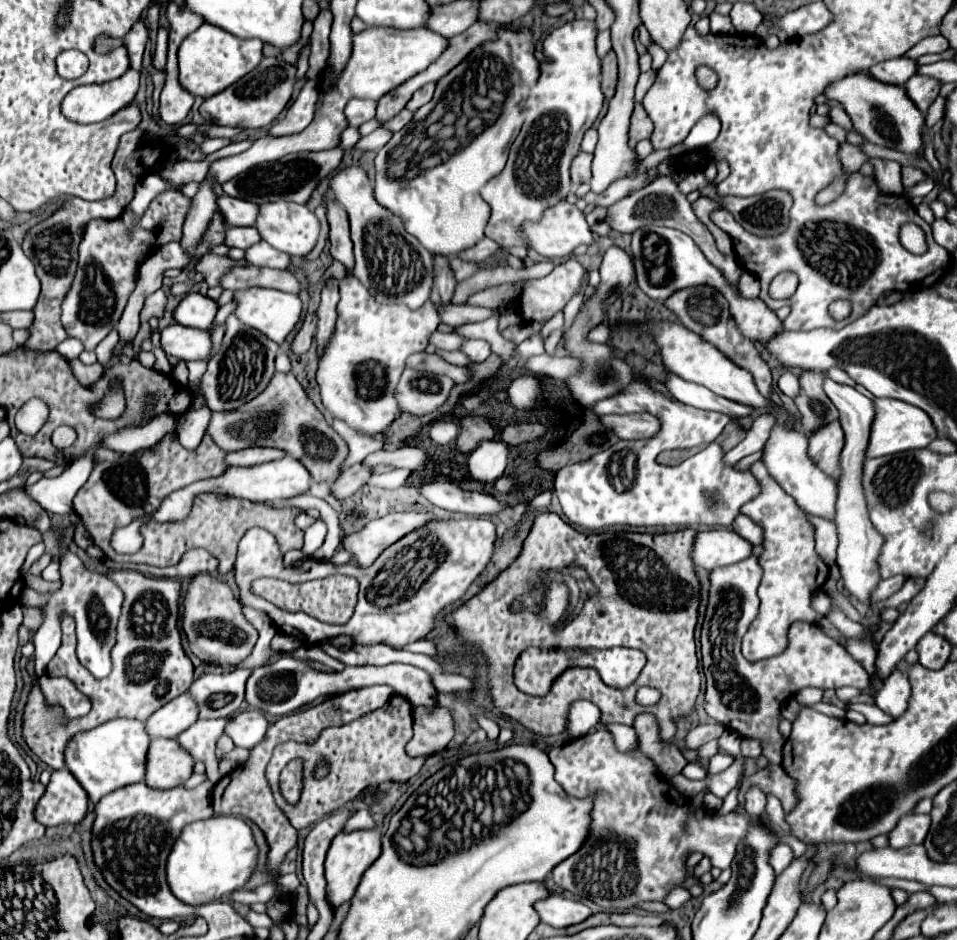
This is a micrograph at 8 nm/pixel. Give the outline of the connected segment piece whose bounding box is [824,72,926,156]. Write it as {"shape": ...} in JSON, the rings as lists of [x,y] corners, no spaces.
{"shape":[[[860,72],[860,74],[852,74],[832,86],[828,86],[824,94],[830,100],[838,100],[844,106],[844,110],[852,118],[854,130],[858,134],[862,134],[868,142],[898,150],[902,154],[922,156],[922,150],[924,150],[922,128],[924,128],[926,116],[912,104],[912,100],[906,96],[906,90],[902,86],[884,84],[884,82],[870,78],[868,74]]]}

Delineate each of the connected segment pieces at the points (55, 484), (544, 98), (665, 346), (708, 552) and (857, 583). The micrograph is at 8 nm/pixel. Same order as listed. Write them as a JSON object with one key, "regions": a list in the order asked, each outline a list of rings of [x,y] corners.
{"regions":[[[[84,454],[66,466],[58,478],[42,478],[34,486],[26,486],[26,492],[50,514],[72,512],[72,500],[76,492],[86,484],[92,472],[92,454]]],[[[572,20],[552,30],[542,44],[546,60],[540,62],[540,78],[526,98],[522,110],[524,126],[510,146],[504,170],[480,188],[480,196],[492,208],[486,236],[502,248],[530,248],[530,244],[522,240],[522,224],[540,220],[546,208],[558,204],[558,200],[566,200],[570,192],[568,168],[580,152],[584,132],[594,124],[604,104],[600,90],[600,58],[596,56],[594,44],[596,34],[594,22]]],[[[648,322],[646,330],[654,332],[654,338],[660,344],[664,366],[670,372],[678,374],[680,378],[684,378],[688,382],[702,384],[702,386],[710,388],[714,394],[724,396],[734,402],[740,402],[740,404],[750,406],[754,410],[774,406],[774,400],[770,400],[758,392],[758,386],[754,384],[754,378],[750,376],[750,372],[746,372],[744,368],[738,368],[732,360],[728,360],[712,344],[702,340],[698,334],[686,330],[682,324],[678,324],[678,322]]],[[[730,528],[698,532],[692,552],[696,566],[708,570],[742,562],[746,556],[752,556],[752,544]]],[[[826,378],[824,390],[830,400],[840,410],[840,424],[844,430],[844,448],[840,452],[840,478],[838,478],[838,510],[836,510],[836,526],[840,536],[838,546],[838,566],[844,580],[844,588],[862,604],[872,602],[872,592],[876,584],[880,584],[878,572],[878,556],[882,548],[882,534],[870,524],[870,514],[866,508],[866,496],[862,496],[862,464],[866,460],[866,444],[870,438],[870,424],[874,422],[876,408],[874,400],[866,398],[852,386],[836,384]]]]}

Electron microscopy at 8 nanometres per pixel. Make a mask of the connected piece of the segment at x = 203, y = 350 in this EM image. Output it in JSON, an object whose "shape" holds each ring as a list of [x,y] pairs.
{"shape":[[[172,324],[162,330],[162,350],[178,360],[208,360],[212,354],[210,330],[194,330]]]}

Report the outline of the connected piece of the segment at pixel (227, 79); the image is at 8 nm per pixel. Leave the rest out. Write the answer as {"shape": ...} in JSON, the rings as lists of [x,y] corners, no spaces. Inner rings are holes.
{"shape":[[[202,24],[196,32],[192,32],[178,50],[178,68],[180,68],[180,84],[192,92],[194,96],[210,98],[224,88],[238,82],[242,76],[252,72],[260,60],[264,58],[264,42],[262,40],[242,40],[230,36],[230,32],[222,32],[222,28],[214,28],[214,24]]]}

